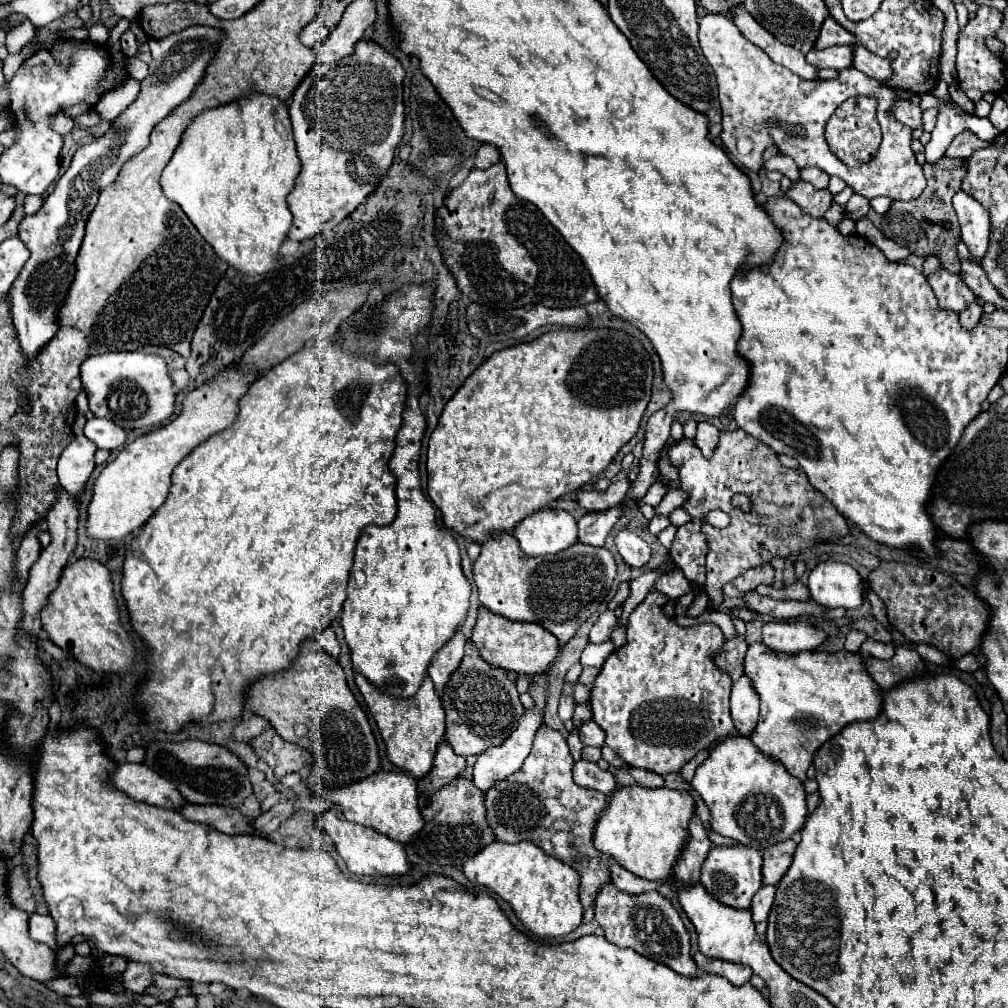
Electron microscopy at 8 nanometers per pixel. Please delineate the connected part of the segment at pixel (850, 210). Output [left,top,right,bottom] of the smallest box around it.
[844,195,870,221]

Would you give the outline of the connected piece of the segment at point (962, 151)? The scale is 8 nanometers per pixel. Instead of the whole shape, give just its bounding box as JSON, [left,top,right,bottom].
[948,133,990,159]

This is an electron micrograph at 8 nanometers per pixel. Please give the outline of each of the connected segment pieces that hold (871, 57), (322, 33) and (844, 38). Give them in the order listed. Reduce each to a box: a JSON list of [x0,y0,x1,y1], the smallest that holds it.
[[854,45,892,83],[300,21,330,47],[816,17,856,49]]

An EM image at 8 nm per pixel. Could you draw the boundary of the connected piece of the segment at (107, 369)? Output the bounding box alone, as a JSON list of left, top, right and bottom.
[80,351,174,429]

